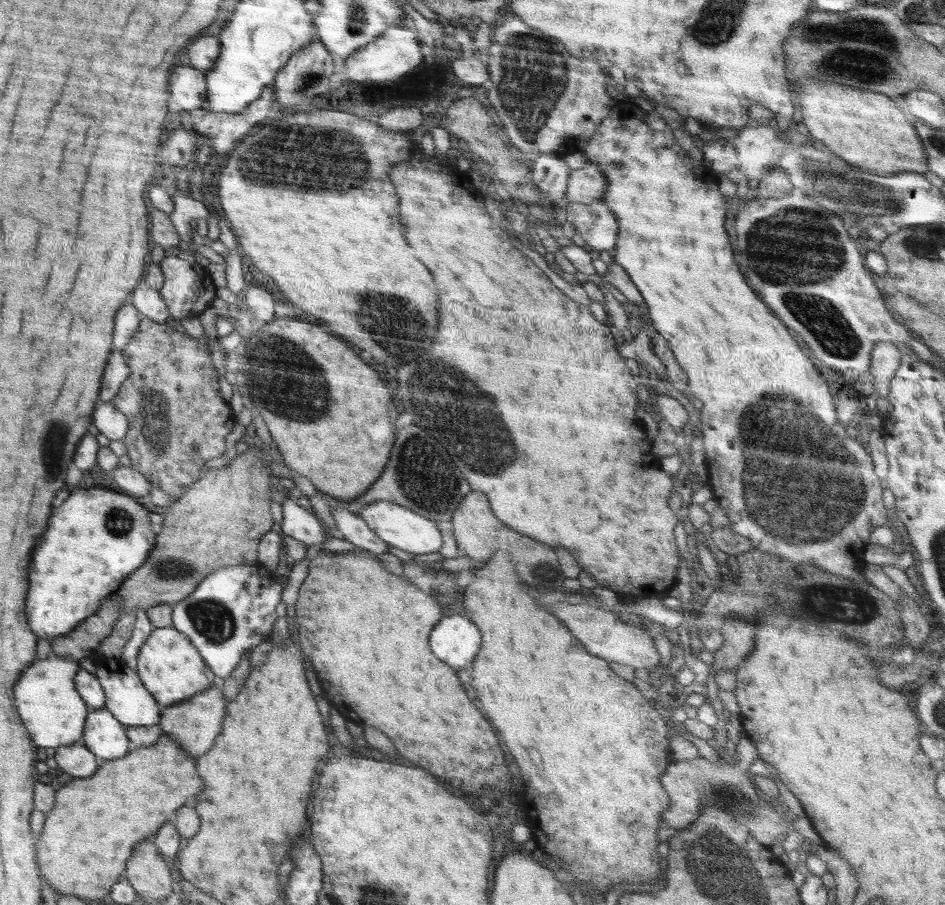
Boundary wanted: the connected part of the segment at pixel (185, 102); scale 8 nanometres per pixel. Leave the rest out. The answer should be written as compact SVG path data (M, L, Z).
M182 66L170 74L170 104L178 110L196 110L203 108L206 96L206 74L196 68Z

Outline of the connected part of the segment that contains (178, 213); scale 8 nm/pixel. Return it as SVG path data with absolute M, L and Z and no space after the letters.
M173 186L170 191L174 200L174 210L169 214L172 224L177 230L179 239L182 242L192 242L192 230L190 230L190 221L197 218L209 218L209 212L200 201L196 201L191 193L188 196L178 193L177 187Z

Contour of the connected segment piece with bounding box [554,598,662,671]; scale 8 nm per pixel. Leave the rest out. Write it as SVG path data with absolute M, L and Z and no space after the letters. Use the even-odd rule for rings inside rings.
M578 598L571 603L562 599L562 605L554 610L554 616L564 622L568 630L583 644L585 649L594 656L610 662L618 662L644 670L660 670L662 659L654 647L653 638L643 627L637 627L621 621L609 607L596 608L584 604Z

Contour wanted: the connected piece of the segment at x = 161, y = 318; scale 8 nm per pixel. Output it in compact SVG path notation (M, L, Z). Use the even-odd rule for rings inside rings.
M140 281L140 284L136 286L130 302L136 310L139 310L141 316L157 323L165 323L167 319L170 319L166 303L161 297L159 289L150 288L144 281Z

